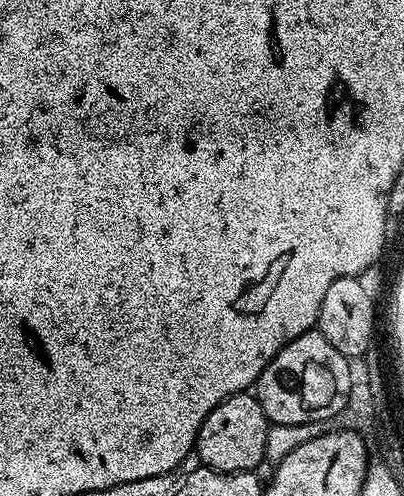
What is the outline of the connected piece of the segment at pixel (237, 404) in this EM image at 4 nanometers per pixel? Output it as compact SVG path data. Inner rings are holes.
M254 394L231 395L225 401L221 401L217 405L217 409L213 409L213 413L209 413L209 417L205 417L195 438L194 454L198 455L202 466L209 467L213 471L254 471L258 463L264 460L268 426L265 413L255 400Z

